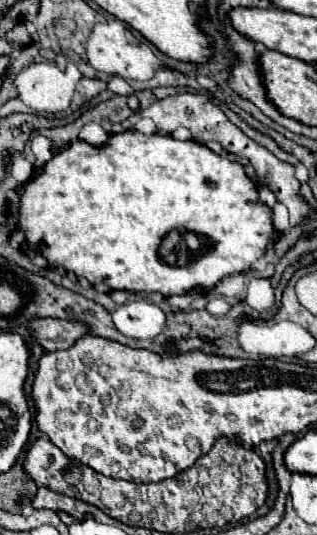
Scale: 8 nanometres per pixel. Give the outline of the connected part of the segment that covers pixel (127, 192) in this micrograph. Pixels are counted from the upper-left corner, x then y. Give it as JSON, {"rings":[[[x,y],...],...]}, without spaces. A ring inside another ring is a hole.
{"rings":[[[137,130],[113,134],[113,136],[109,136],[109,140],[103,146],[91,146],[91,144],[79,140],[75,144],[55,152],[51,162],[47,162],[45,172],[25,184],[25,192],[21,194],[21,208],[19,208],[19,226],[25,230],[25,238],[31,248],[45,244],[45,258],[53,268],[61,266],[67,272],[75,272],[79,278],[87,278],[91,282],[91,286],[107,286],[105,290],[129,290],[129,292],[145,292],[145,294],[161,292],[165,298],[169,298],[173,294],[189,294],[189,292],[195,292],[201,288],[211,290],[225,276],[247,272],[267,252],[267,246],[273,244],[279,234],[273,224],[271,208],[267,204],[261,204],[261,200],[259,200],[259,186],[251,180],[251,176],[247,176],[245,168],[239,162],[235,162],[223,154],[217,154],[211,148],[207,148],[205,144],[195,142],[195,140],[181,142],[181,140],[175,140],[173,136],[163,136],[163,134],[145,136]],[[173,228],[177,228],[181,234],[195,232],[199,242],[185,250],[165,250],[163,252],[161,250],[163,238]]]}

